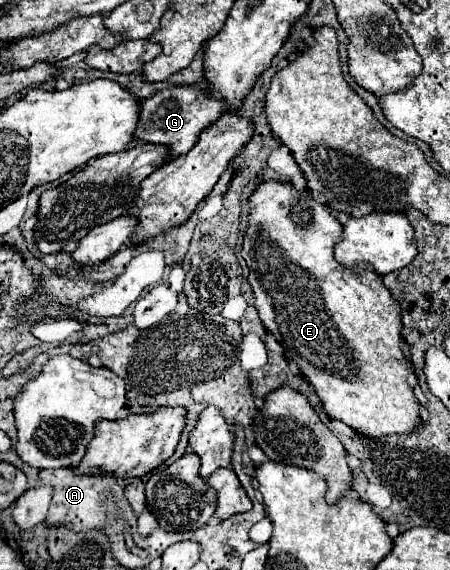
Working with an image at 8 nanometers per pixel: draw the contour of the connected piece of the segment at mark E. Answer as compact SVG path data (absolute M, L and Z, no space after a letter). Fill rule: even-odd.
M264 182L256 188L256 192L250 196L250 226L246 230L246 236L244 236L244 244L242 244L242 256L250 268L250 274L248 274L248 282L250 282L250 288L254 292L254 298L256 298L256 308L258 308L258 314L260 314L260 320L262 324L266 326L268 332L272 332L278 340L278 344L282 344L284 348L284 356L288 360L292 360L302 376L312 384L312 388L316 390L318 398L322 400L326 412L344 422L346 426L354 428L356 432L360 434L366 434L368 438L384 438L384 436L390 436L390 434L410 434L410 432L418 432L420 426L422 426L422 418L420 418L420 404L416 400L416 394L414 394L414 388L408 384L408 376L412 376L412 368L410 368L410 362L408 362L408 356L404 354L402 350L402 344L404 344L404 338L402 338L402 320L400 320L400 302L390 294L390 290L382 284L382 276L376 276L376 272L368 272L368 268L364 268L364 272L348 272L348 268L340 266L336 260L334 260L334 246L340 242L342 238L342 226L340 222L328 212L328 208L320 202L316 202L312 198L310 192L298 192L292 184L288 182Z

